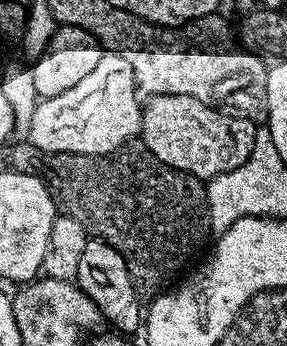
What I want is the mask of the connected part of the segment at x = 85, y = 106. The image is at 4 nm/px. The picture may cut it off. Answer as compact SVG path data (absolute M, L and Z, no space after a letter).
M105 50L98 65L78 85L58 93L58 97L40 99L26 132L35 147L45 153L82 153L105 155L140 134L141 100L136 100L136 75L130 61L117 51Z

